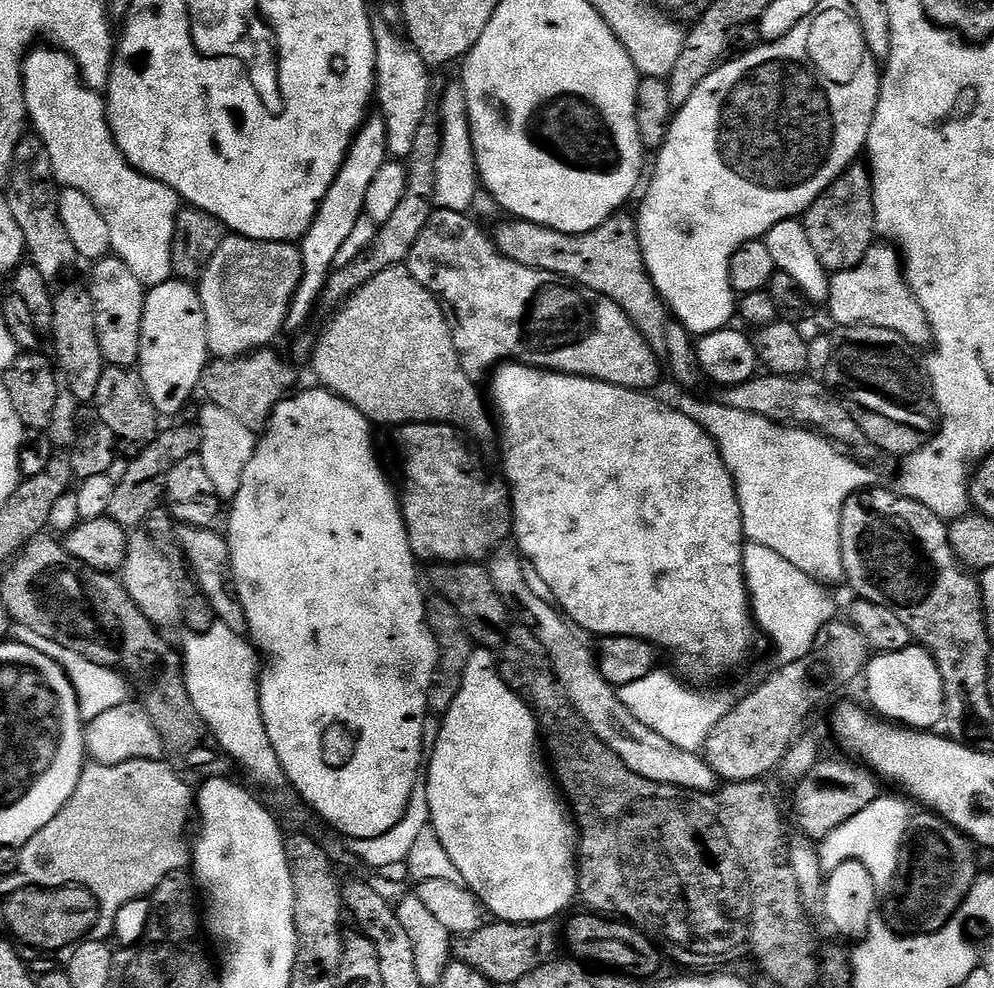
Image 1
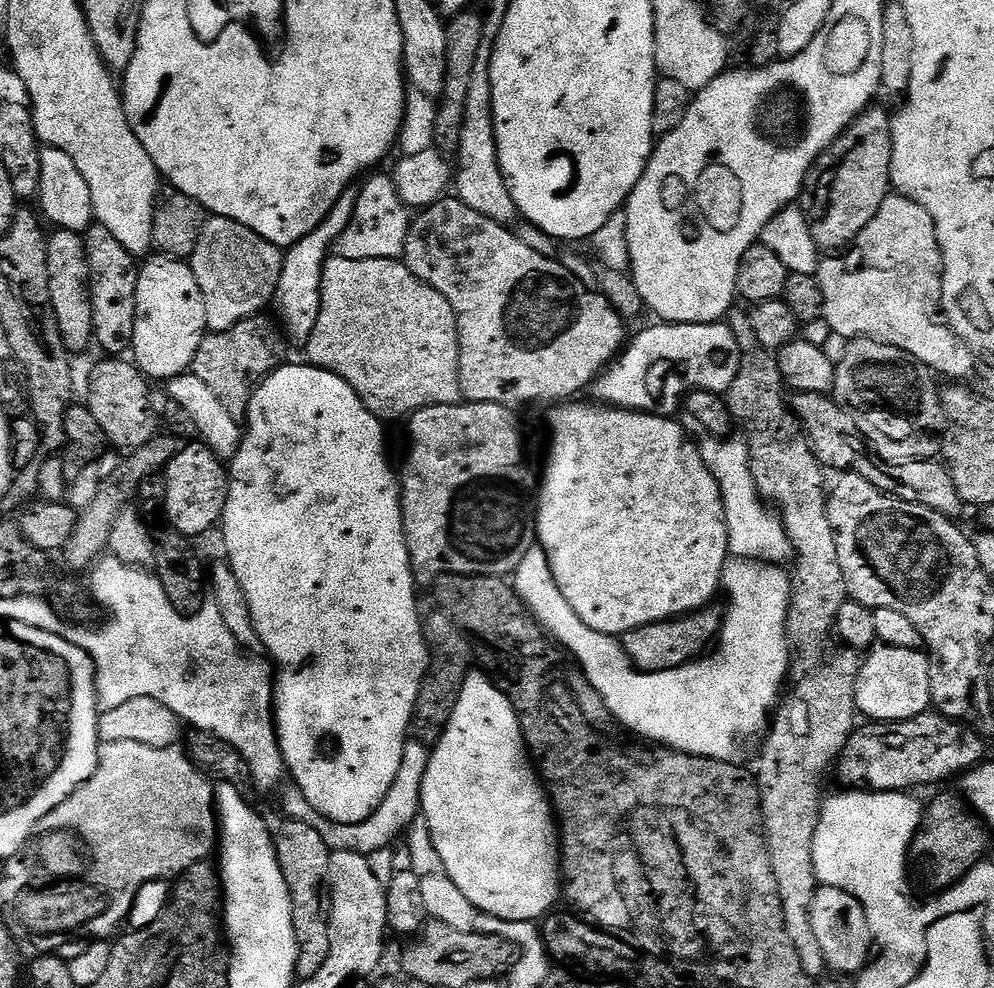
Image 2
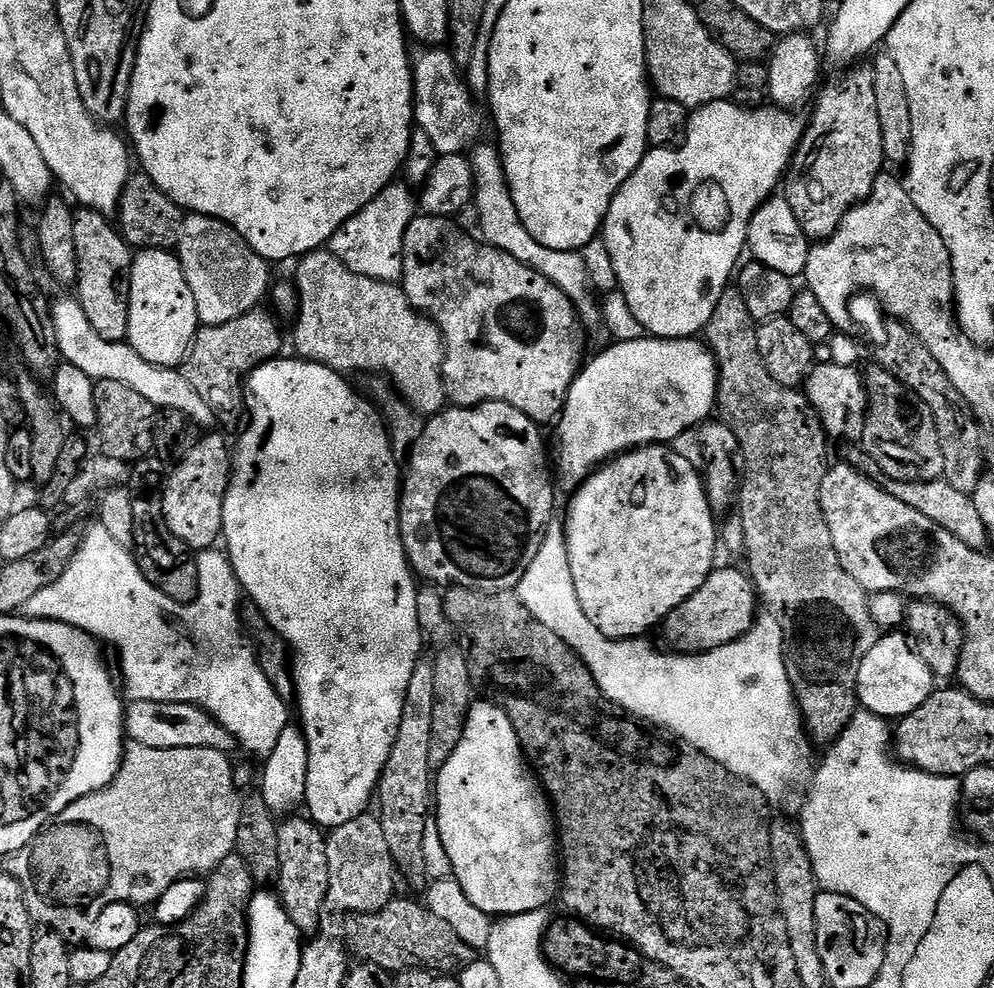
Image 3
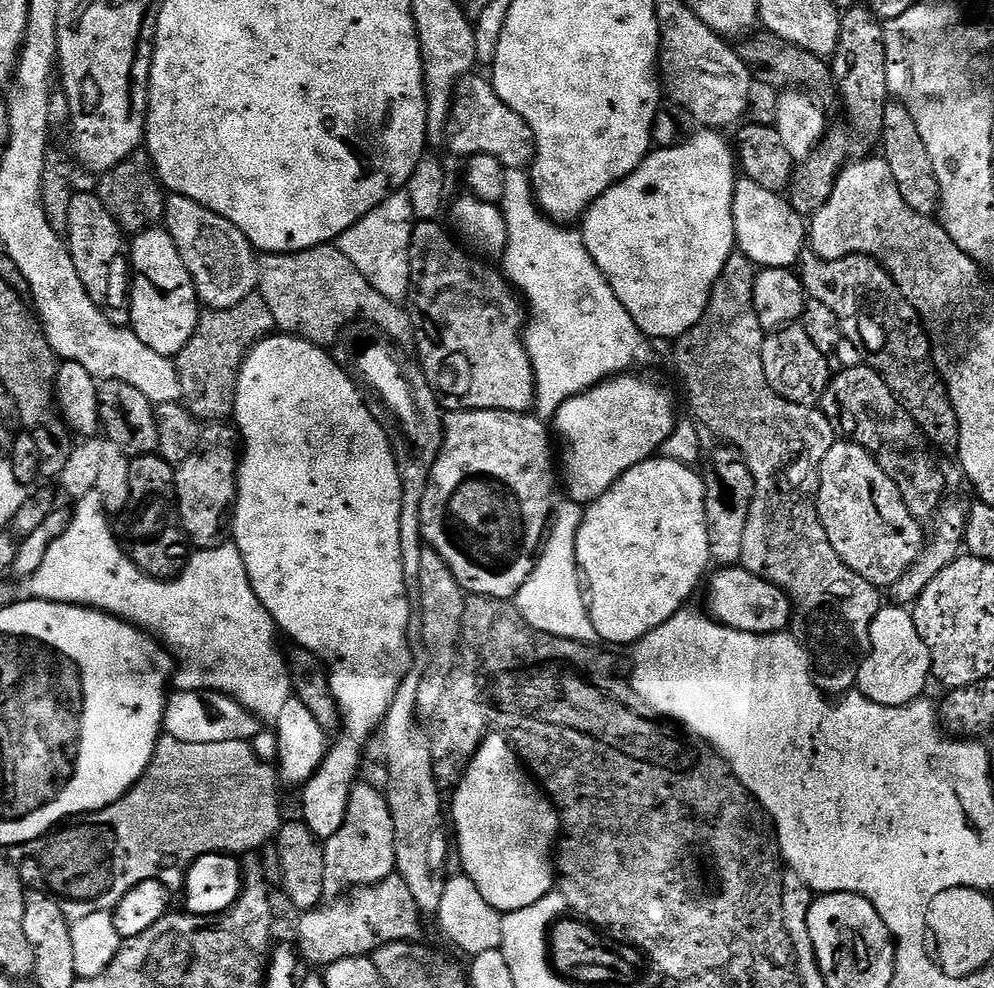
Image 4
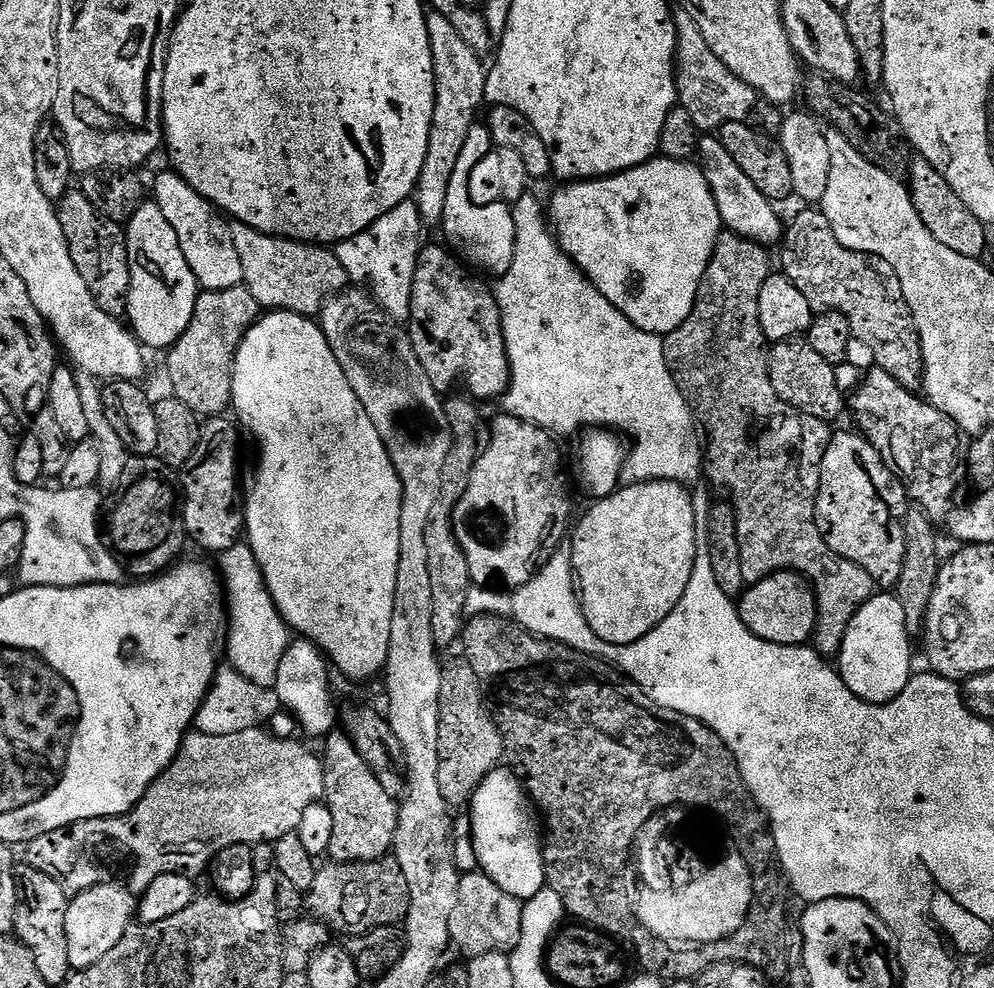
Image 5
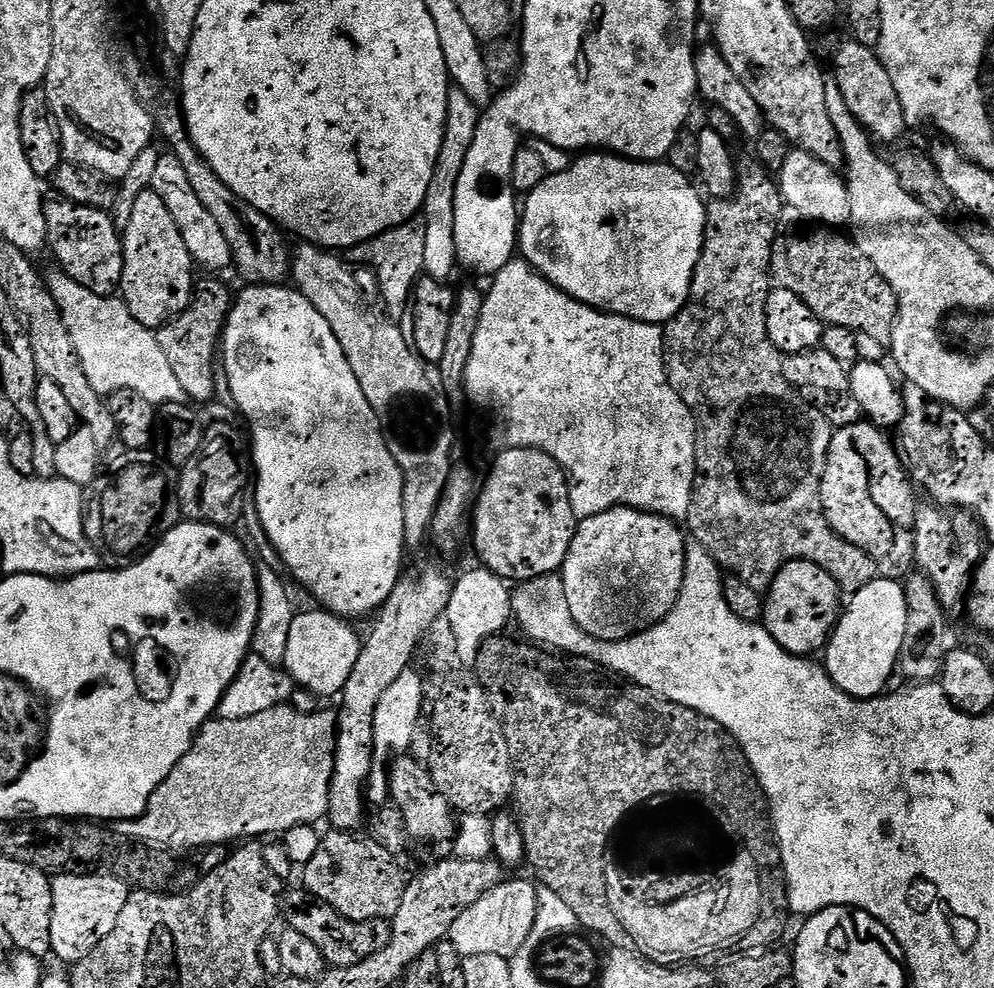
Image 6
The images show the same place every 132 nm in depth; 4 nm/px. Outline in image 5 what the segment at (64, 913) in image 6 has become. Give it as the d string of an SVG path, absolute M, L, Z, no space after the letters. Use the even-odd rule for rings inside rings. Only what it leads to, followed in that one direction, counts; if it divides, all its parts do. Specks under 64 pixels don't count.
M109 882L85 892L77 892L69 899L66 910L69 969L79 970L94 966L94 962L98 962L98 958L103 958L105 954L110 954L110 950L114 950L114 946L122 942L126 930L133 927L134 917L138 912L138 900L127 887L124 888L119 888L115 882Z

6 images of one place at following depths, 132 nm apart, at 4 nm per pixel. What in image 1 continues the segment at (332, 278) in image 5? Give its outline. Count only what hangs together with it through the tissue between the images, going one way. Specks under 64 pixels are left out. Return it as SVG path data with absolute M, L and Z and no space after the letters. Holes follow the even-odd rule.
M407 267L382 270L378 278L366 282L366 286L339 305L336 314L325 326L320 340L318 336L310 356L310 361L316 367L316 376L320 379L317 381L329 392L353 404L376 426L383 420L451 424L480 444L488 444L491 440L493 443L497 439L498 428L485 397L484 400L480 397L476 389L479 387L468 377L466 370L462 370L445 309L431 292L409 274Z

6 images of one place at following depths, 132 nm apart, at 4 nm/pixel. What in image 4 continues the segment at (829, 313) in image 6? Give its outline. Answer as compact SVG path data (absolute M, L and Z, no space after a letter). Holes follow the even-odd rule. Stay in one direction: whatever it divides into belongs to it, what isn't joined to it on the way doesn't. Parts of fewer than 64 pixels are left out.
M815 254L801 256L798 275L804 283L805 293L811 299L830 306L838 314L845 333L852 334L859 325L869 324L880 338L880 351L876 356L884 360L878 371L892 388L900 403L912 413L917 425L936 444L949 444L952 450L960 446L960 420L953 408L944 408L940 400L947 400L948 388L934 359L934 349L920 315L900 293L891 274L873 256L847 256L837 260L823 260Z

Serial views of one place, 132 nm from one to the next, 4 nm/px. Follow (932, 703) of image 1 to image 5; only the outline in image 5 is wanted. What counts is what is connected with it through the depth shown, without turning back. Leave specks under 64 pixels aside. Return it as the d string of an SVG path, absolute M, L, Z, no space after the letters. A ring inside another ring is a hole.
M874 594L856 609L854 618L848 624L844 640L840 643L840 677L854 694L858 694L858 698L862 698L868 704L886 704L898 694L902 694L902 690L906 690L909 680L914 675L912 644L898 596Z

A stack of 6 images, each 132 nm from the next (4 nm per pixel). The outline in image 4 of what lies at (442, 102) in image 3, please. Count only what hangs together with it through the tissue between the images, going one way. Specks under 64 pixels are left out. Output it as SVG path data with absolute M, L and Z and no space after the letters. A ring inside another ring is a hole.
M470 74L463 78L455 89L446 128L445 145L456 156L471 158L490 155L497 158L509 171L527 169L536 155L536 139L533 130L521 115L512 110L497 96L491 81Z

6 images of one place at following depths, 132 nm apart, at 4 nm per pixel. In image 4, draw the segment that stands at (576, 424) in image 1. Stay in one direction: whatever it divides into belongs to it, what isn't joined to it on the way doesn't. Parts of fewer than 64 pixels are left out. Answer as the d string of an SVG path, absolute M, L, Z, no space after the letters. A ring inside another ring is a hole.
M653 458L634 466L630 470L626 470L626 474L622 474L622 478L618 478L618 482L614 482L614 486L610 490L606 490L606 494L602 494L602 498L598 498L594 503L587 505L584 521L576 535L576 567L583 583L586 585L588 617L594 626L597 637L601 641L605 640L605 642L603 641L605 645L635 645L637 640L641 640L643 636L650 634L658 626L662 626L662 622L669 620L674 613L681 611L687 605L684 603L695 594L696 587L700 584L700 579L702 579L702 584L706 573L709 571L708 564L713 563L712 555L710 554L710 538L706 530L705 498L704 477L695 467L677 460Z

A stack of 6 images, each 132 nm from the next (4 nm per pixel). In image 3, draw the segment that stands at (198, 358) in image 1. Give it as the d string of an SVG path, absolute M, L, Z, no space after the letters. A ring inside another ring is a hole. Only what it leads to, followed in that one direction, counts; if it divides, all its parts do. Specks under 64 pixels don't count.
M163 248L137 251L132 258L132 289L128 301L127 343L142 354L146 362L159 368L179 369L187 360L196 333L202 327L194 290L190 290L190 282L186 282L179 255Z

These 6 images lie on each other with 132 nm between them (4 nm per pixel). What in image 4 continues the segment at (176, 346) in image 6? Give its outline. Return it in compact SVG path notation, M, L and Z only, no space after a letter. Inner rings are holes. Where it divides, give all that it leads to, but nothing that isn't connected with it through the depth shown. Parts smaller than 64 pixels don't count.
M259 294L248 296L233 308L213 308L201 311L200 321L190 342L186 342L186 346L174 358L178 382L182 386L182 400L187 408L204 422L220 422L231 417L236 410L236 383L245 358L258 341L265 340L276 331L274 314L270 314L270 306L266 306L266 302Z

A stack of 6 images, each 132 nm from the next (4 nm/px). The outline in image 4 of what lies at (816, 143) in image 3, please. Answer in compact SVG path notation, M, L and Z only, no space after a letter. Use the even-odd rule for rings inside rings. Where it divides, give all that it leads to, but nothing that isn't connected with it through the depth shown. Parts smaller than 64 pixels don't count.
M868 6L847 9L840 17L840 33L836 52L830 58L835 91L844 99L845 124L834 123L824 133L824 139L812 152L812 156L803 161L792 173L791 184L786 189L786 199L799 216L811 218L830 198L837 178L849 162L867 157L872 147L877 147L884 131L884 108L890 102L888 79L886 78L886 46L884 45L884 24L879 16Z

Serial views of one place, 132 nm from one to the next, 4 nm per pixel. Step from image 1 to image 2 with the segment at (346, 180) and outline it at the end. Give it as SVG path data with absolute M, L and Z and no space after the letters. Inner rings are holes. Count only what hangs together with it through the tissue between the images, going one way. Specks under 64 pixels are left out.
M355 191L344 192L342 198L338 198L334 210L330 210L327 218L309 236L302 238L283 253L284 265L276 287L274 309L276 308L277 314L280 315L278 324L289 345L306 346L310 342L310 334L318 322L320 313L320 287L322 286L324 261L329 259L336 241L340 239L346 226L350 226L352 215L356 209L356 198Z

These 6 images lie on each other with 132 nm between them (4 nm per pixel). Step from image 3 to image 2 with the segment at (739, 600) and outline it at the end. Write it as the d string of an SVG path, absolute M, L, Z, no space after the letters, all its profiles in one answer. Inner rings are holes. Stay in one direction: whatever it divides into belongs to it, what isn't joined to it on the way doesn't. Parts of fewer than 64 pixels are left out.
M716 606L701 608L699 612L681 616L675 620L659 620L623 633L622 643L626 654L641 671L674 670L683 664L701 659L717 643L724 626L724 617L725 613L719 612Z

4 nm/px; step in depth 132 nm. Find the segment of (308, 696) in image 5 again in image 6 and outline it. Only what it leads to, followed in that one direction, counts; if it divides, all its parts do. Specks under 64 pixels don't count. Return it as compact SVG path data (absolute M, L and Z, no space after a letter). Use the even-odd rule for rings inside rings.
M327 610L297 613L291 622L290 637L287 638L287 650L283 658L285 671L297 687L308 688L318 696L339 695L347 683L356 662L358 662L362 640L346 624L347 621Z

